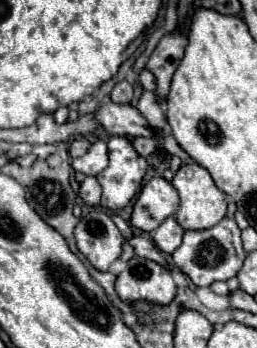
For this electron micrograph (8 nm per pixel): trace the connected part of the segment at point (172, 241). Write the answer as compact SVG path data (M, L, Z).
M168 217L154 233L152 233L152 239L156 243L156 247L164 253L174 253L180 243L182 243L182 235L184 235L184 229L178 225L178 221L174 217Z

